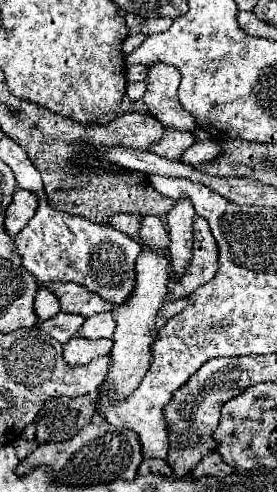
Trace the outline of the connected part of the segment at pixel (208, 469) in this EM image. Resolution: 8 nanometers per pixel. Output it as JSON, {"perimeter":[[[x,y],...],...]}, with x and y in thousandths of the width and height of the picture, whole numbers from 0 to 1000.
{"perimeter":[[[765,919],[729,931],[729,939],[693,955],[700,967],[816,967],[830,959],[845,959],[845,951],[816,943],[787,919]]]}

